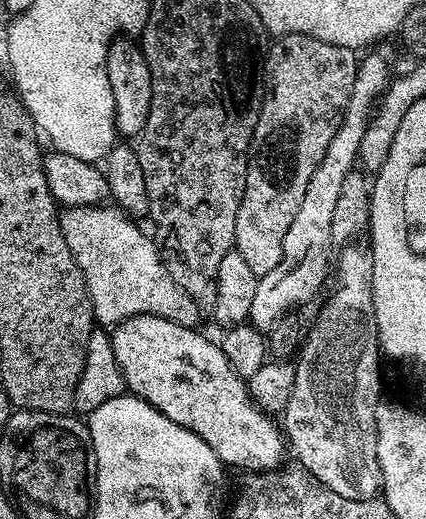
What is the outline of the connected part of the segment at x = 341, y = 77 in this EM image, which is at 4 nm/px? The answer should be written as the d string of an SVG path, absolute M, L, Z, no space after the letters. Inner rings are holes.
M281 35L274 42L265 51L263 108L259 110L255 137L251 140L243 200L237 209L235 226L234 250L245 257L246 264L257 277L273 273L284 262L285 233L289 233L289 225L293 225L293 217L297 217L297 209L301 209L313 169L321 165L321 157L325 157L325 149L329 149L329 143L343 121L357 66L357 55L352 48L333 45L317 37Z

